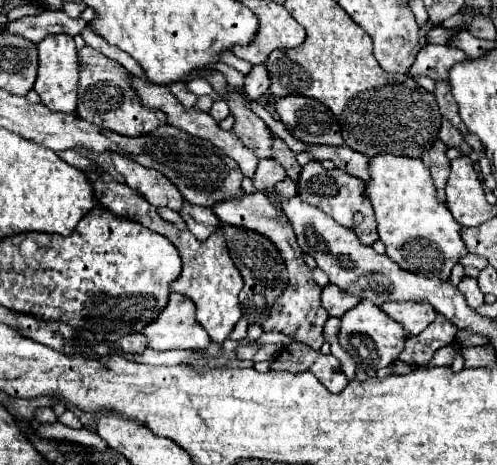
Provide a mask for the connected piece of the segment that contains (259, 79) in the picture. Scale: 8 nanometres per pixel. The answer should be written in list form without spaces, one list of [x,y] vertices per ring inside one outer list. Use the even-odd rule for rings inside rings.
[[[253,65],[253,69],[245,75],[245,93],[257,101],[269,89],[267,69],[263,65]]]

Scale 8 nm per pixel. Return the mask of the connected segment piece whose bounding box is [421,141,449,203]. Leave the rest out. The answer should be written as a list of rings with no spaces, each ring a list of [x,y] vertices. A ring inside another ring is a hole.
[[[435,141],[435,145],[431,149],[427,149],[421,157],[425,167],[429,167],[429,171],[431,171],[433,183],[437,187],[439,203],[445,203],[445,183],[449,177],[449,159],[447,159],[445,151],[447,151],[447,145],[441,141]]]

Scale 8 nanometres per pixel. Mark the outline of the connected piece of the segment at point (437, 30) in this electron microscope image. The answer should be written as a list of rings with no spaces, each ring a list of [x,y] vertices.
[[[436,26],[427,34],[427,44],[445,44],[449,41],[456,28],[443,28],[442,26]]]

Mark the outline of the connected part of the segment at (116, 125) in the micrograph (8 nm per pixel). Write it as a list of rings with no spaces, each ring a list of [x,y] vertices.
[[[89,45],[79,49],[77,55],[81,63],[79,65],[79,87],[77,87],[77,97],[79,97],[77,115],[81,119],[93,121],[95,125],[115,131],[125,137],[141,137],[145,133],[155,131],[161,125],[167,125],[167,117],[165,113],[161,113],[161,109],[147,109],[141,103],[131,83],[133,77],[121,63],[105,57],[101,51]]]

